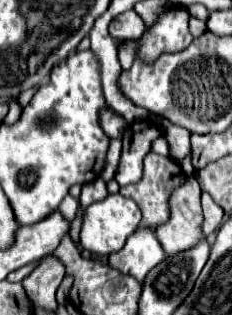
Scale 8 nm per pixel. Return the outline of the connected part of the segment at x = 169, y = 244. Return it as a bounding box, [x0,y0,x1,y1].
[155,178,205,256]

